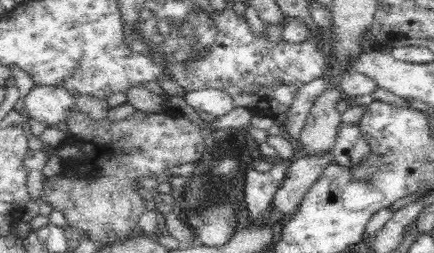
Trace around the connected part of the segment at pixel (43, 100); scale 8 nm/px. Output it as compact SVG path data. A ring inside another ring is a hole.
M35 85L24 97L24 103L31 119L46 128L56 127L56 123L66 121L66 117L72 115L77 107L67 89L47 85Z

